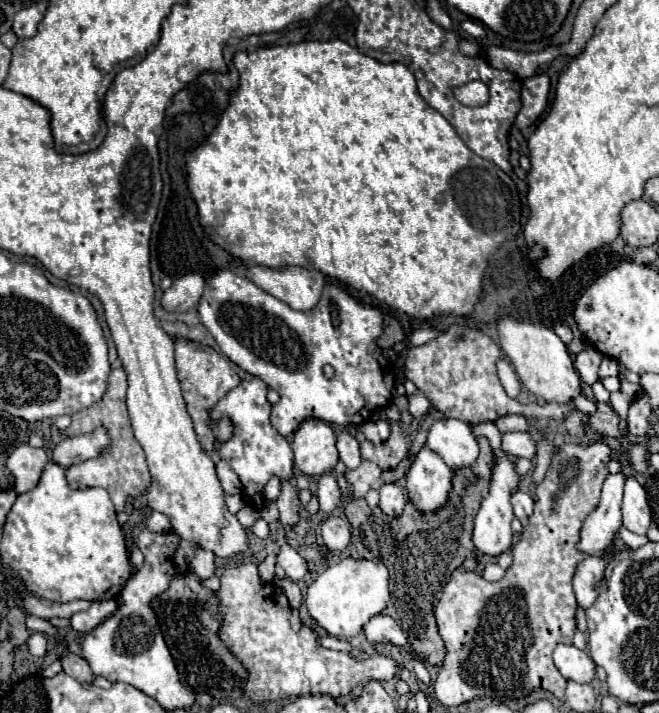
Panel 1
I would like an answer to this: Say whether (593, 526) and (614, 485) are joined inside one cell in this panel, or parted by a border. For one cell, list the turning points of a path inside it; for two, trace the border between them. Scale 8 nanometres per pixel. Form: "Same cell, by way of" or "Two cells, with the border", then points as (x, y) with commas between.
Same cell, by way of (598, 520)

